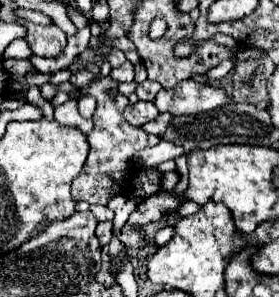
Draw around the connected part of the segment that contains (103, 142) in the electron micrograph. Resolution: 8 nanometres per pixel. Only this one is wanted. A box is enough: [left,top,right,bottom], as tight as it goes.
[72,75,160,205]

